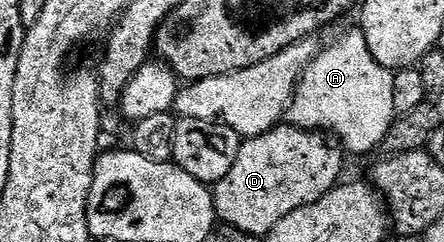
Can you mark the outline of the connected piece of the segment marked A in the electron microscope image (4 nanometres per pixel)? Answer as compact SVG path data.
M359 29L348 31L333 47L325 46L312 64L304 70L296 95L288 107L287 122L294 127L303 127L305 131L323 131L342 141L345 152L364 155L367 151L379 148L386 133L392 127L392 120L397 118L394 109L394 74L387 71L370 53L366 45L364 32Z

